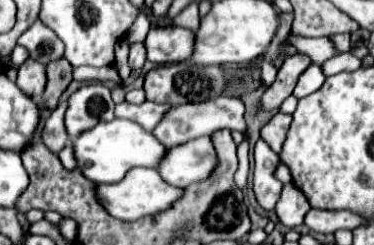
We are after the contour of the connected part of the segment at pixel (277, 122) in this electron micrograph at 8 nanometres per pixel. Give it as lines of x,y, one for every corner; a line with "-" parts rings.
276,113
260,131
260,137
272,147
274,153
280,155
284,139
286,139
286,131
292,123
292,115
284,115
284,113

